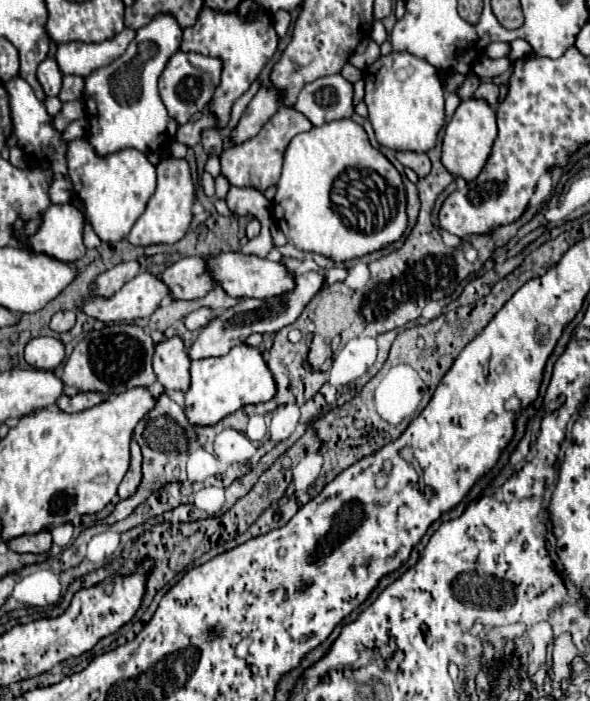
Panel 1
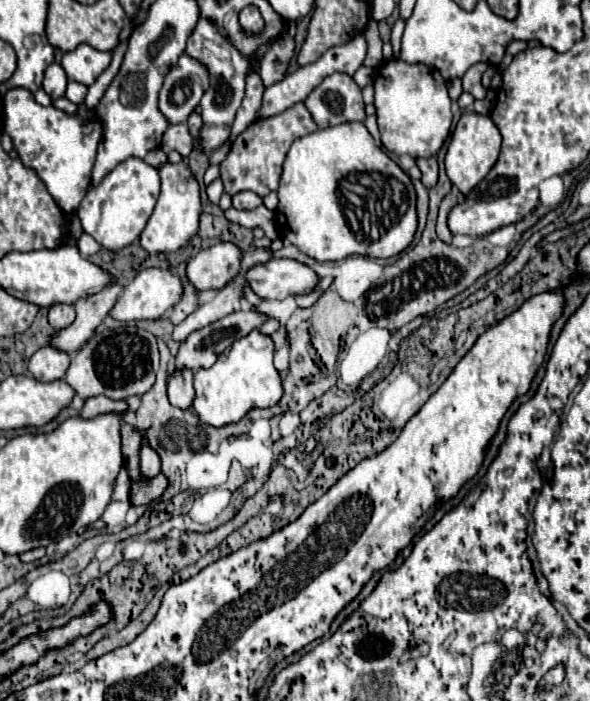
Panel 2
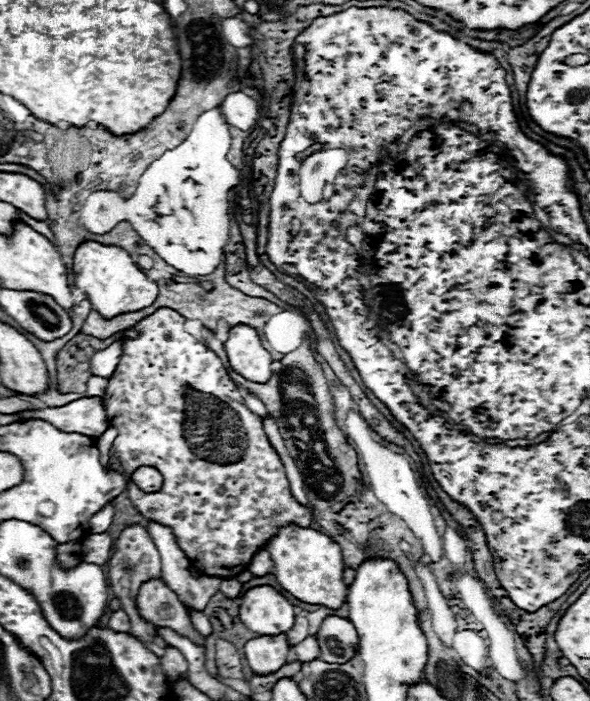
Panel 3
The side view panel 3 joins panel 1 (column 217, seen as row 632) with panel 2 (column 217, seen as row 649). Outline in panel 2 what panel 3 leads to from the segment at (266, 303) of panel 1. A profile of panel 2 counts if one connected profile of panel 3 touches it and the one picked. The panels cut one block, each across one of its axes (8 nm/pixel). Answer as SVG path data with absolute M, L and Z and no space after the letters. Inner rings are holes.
M238 310L238 312L232 312L212 324L208 324L206 328L202 330L196 330L192 332L180 346L178 354L176 354L176 360L174 360L174 368L190 368L190 370L196 370L196 368L210 368L214 362L216 362L216 356L220 352L224 352L232 340L238 340L240 336L246 336L248 332L252 332L254 328L260 328L264 322L268 320L268 316L264 312L258 312L258 310Z

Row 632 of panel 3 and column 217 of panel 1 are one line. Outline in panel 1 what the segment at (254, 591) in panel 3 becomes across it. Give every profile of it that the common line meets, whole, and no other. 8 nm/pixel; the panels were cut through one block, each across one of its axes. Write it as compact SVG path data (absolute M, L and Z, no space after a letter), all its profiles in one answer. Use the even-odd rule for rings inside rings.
M226 252L218 256L208 256L206 264L218 286L236 298L272 298L290 292L296 286L294 274L282 262L272 262L268 258L246 256L240 252Z

